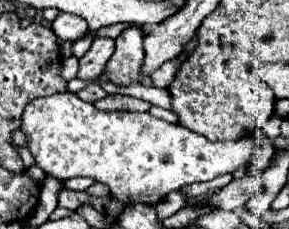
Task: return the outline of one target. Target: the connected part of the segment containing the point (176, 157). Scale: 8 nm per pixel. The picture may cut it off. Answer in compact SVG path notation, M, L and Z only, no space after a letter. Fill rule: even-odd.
M71 92L56 93L46 98L38 98L24 108L22 116L22 132L28 138L28 148L36 158L36 166L40 166L46 174L52 174L58 180L88 176L96 182L102 182L110 188L110 194L124 204L158 204L168 192L194 184L212 180L224 172L234 172L236 168L248 164L256 150L256 140L252 136L240 140L226 142L210 142L204 136L190 132L180 124L170 124L166 120L154 118L150 112L128 112L116 110L106 112L98 110Z

